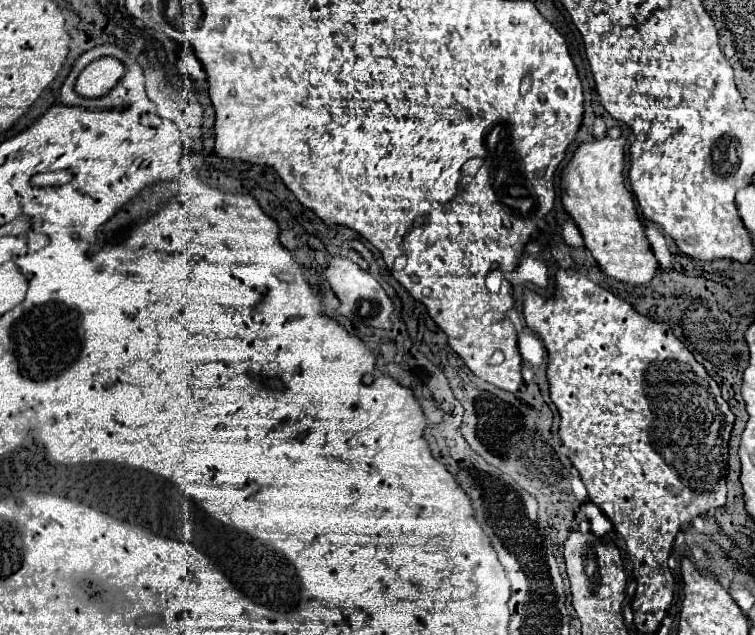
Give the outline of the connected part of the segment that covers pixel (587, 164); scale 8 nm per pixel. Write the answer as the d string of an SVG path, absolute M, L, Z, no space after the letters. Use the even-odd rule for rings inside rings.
M609 132L603 138L593 138L593 140L587 140L587 142L579 144L573 158L567 162L567 166L563 170L561 200L563 200L565 210L569 212L569 216L573 218L577 228L581 230L585 246L591 250L591 254L597 260L599 268L615 280L621 280L621 282L627 282L627 284L633 284L633 286L641 286L641 284L647 284L655 276L659 262L657 262L655 254L651 252L651 248L649 248L647 236L643 232L643 224L641 224L641 220L637 216L637 210L635 210L633 194L625 186L623 148L625 148L625 138L623 136L611 138Z

